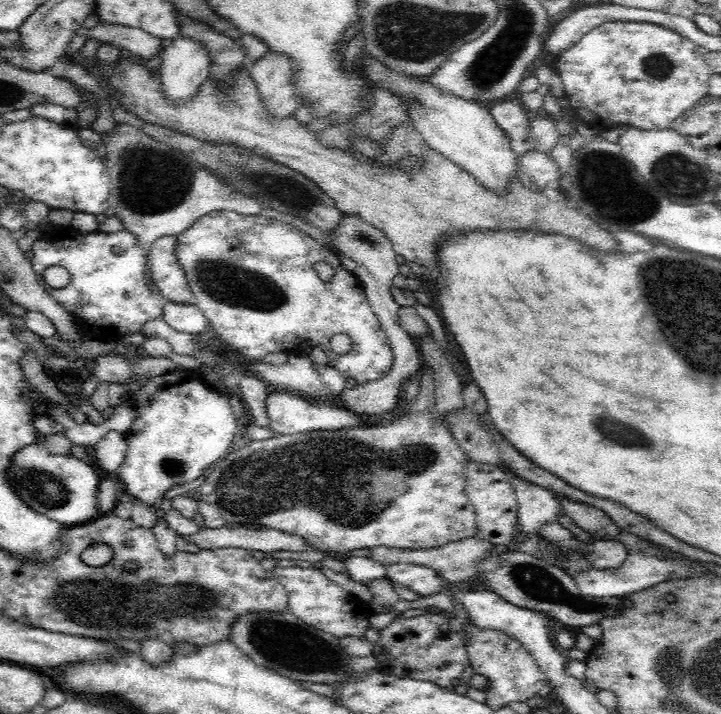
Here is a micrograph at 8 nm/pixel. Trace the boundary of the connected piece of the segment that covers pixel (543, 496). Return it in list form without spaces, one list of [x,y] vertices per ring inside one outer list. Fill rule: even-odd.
[[[505,470],[507,477],[514,487],[519,504],[517,510],[517,530],[519,534],[539,536],[540,526],[546,522],[554,522],[562,511],[558,497],[548,489],[520,479],[515,472]]]

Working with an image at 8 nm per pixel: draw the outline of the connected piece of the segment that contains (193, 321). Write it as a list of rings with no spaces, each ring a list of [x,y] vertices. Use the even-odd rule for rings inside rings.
[[[167,301],[163,306],[163,319],[178,332],[198,335],[209,326],[209,320],[196,304]]]

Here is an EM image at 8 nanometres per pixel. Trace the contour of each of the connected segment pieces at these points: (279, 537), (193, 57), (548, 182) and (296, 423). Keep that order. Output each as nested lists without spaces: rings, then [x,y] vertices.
[[[259,527],[200,528],[196,534],[186,538],[190,543],[196,544],[202,552],[212,552],[213,549],[226,547],[258,550],[267,554],[277,550],[291,550],[292,552],[315,550],[301,536]]]
[[[176,37],[172,44],[163,49],[162,62],[158,69],[158,79],[162,83],[162,93],[170,101],[191,99],[209,78],[212,58],[202,42],[188,37]]]
[[[538,150],[526,152],[519,157],[519,170],[526,174],[526,182],[534,188],[560,189],[562,173],[548,153]]]
[[[272,391],[265,398],[265,409],[269,418],[269,426],[273,432],[280,434],[296,434],[298,432],[312,432],[312,430],[350,430],[361,426],[362,428],[372,427],[375,424],[381,424],[378,418],[374,416],[363,417],[354,411],[341,408],[340,405],[319,405],[316,402],[310,403],[310,400],[292,394],[291,392]]]

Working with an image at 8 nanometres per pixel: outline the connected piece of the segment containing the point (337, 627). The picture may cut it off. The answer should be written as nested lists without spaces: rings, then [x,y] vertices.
[[[270,555],[260,560],[260,563],[265,570],[273,571],[276,578],[288,591],[287,610],[306,624],[339,639],[345,636],[364,637],[364,632],[370,628],[368,618],[372,616],[372,611],[370,611],[368,604],[343,590],[338,584],[328,579],[320,569],[298,566],[278,567],[276,566],[277,561]]]

